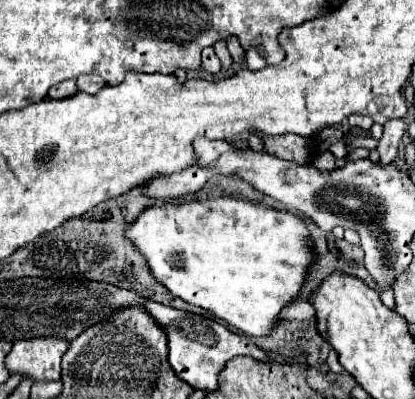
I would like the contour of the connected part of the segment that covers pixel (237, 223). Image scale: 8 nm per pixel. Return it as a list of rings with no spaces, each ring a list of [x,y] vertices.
[[[236,197],[146,207],[136,221],[126,225],[124,237],[146,259],[154,279],[174,297],[210,311],[250,337],[270,333],[278,323],[282,307],[300,291],[308,263],[312,263],[312,251],[308,251],[308,229],[302,219],[288,211],[276,211]]]

